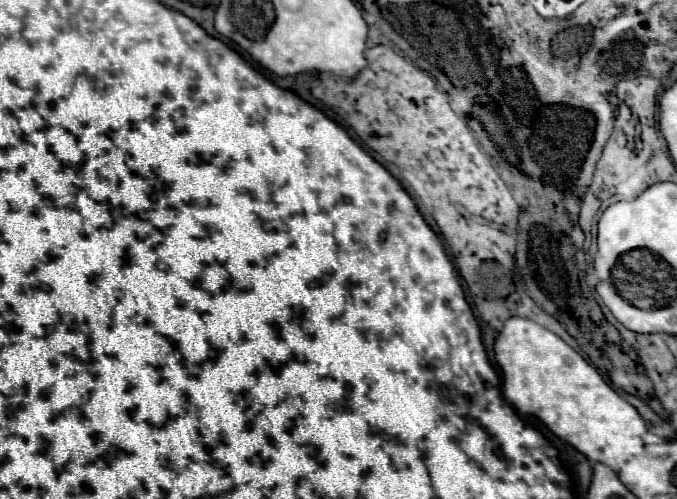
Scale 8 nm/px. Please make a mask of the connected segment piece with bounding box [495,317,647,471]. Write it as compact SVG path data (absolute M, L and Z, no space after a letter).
M511 317L505 321L497 341L495 341L495 361L503 371L503 395L505 399L521 413L539 417L557 437L571 443L577 451L581 451L589 461L599 461L619 471L627 459L643 453L643 433L647 425L637 409L623 401L597 373L593 365L589 365L573 347L569 347L561 337L541 327L531 319Z

